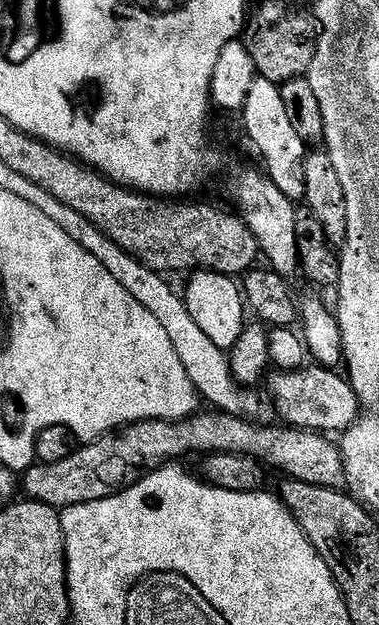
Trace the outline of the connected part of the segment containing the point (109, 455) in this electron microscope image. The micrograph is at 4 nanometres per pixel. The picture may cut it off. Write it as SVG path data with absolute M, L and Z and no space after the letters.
M220 411L200 412L184 421L136 421L134 425L124 426L112 433L106 433L98 441L90 441L82 444L67 459L59 459L59 463L43 465L34 463L24 470L23 493L28 500L38 501L47 507L58 511L72 510L75 505L95 503L99 499L108 497L120 497L124 489L130 489L136 481L142 481L147 474L163 465L180 462L181 457L188 453L201 453L200 455L212 455L215 453L238 453L244 457L253 457L260 461L262 466L270 470L278 469L286 473L286 478L311 483L312 485L327 485L337 487L344 482L345 464L341 458L341 450L333 445L328 436L311 433L304 429L292 427L280 427L272 429L269 425L254 423L244 417L233 417L231 414Z

